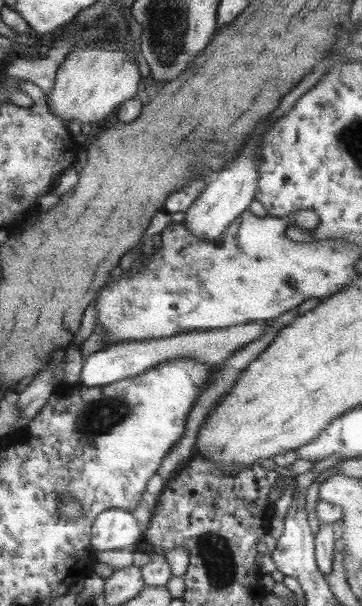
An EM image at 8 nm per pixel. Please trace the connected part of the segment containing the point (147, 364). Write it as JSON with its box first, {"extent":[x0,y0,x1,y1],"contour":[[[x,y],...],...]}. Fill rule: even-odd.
{"extent":[79,321,264,388],"contour":[[[251,321],[246,325],[231,326],[221,330],[187,332],[171,338],[125,341],[119,342],[117,345],[105,346],[102,350],[91,353],[83,359],[79,383],[87,388],[110,385],[125,380],[125,378],[139,376],[163,361],[179,357],[193,357],[212,365],[221,364],[245,345],[257,339],[262,334],[264,327],[264,321]]]}

